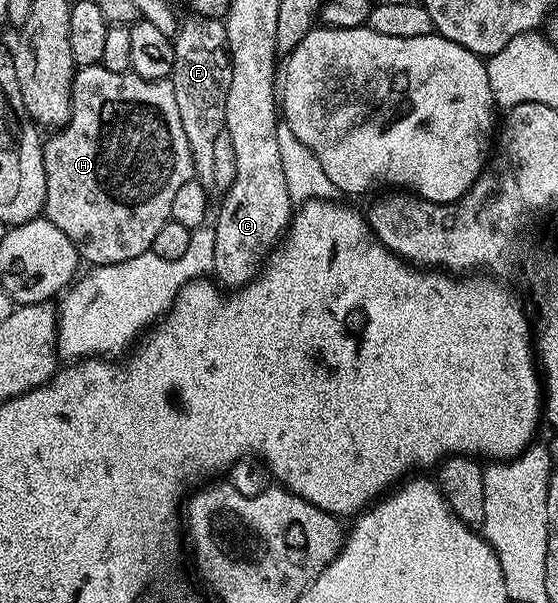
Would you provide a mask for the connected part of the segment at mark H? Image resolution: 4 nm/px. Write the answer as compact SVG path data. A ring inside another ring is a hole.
M101 64L96 66L83 66L74 73L71 84L71 114L65 126L57 132L50 134L42 144L44 156L44 176L46 177L46 209L44 217L64 236L72 240L72 244L78 250L78 257L83 263L90 262L91 267L107 266L108 264L120 264L124 260L132 260L132 256L140 256L149 251L156 232L160 227L171 221L172 200L177 190L194 178L194 165L192 164L192 152L188 152L188 136L184 136L184 124L180 124L180 108L176 108L176 92L168 80L144 80L132 72L121 74L120 72L108 72Z

